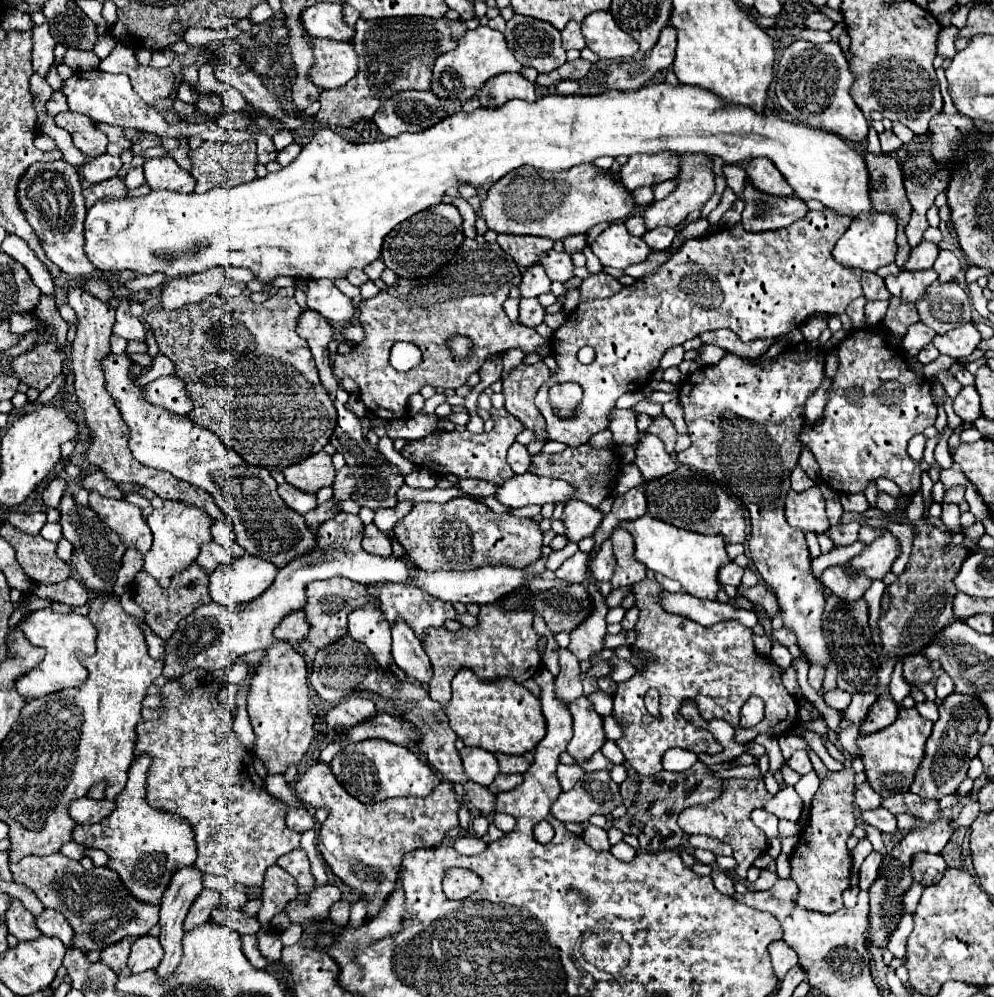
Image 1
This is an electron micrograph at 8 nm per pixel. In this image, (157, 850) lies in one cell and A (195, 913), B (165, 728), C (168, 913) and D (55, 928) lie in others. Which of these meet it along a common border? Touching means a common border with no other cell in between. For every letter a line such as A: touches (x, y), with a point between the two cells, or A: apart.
A: apart
B: touches (167, 811)
C: touches (171, 878)
D: apart

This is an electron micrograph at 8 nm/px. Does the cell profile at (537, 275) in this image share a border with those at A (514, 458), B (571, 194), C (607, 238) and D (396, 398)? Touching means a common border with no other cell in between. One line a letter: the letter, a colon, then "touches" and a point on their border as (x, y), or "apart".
A: apart
B: apart
C: apart
D: touches (521, 277)

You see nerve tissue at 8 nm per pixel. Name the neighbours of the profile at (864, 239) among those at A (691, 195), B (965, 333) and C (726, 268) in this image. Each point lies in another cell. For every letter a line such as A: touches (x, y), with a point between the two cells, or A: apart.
A: apart
B: apart
C: touches (834, 257)

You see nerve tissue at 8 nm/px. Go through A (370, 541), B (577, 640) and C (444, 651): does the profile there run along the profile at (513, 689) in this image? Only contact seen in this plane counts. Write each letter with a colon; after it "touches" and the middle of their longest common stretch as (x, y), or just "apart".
A: apart
B: apart
C: touches (478, 678)

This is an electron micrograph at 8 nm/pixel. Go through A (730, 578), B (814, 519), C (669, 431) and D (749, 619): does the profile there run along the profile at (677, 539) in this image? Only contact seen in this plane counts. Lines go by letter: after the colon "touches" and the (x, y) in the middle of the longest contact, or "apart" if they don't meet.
A: touches (718, 571)
B: apart
C: apart
D: touches (698, 597)

